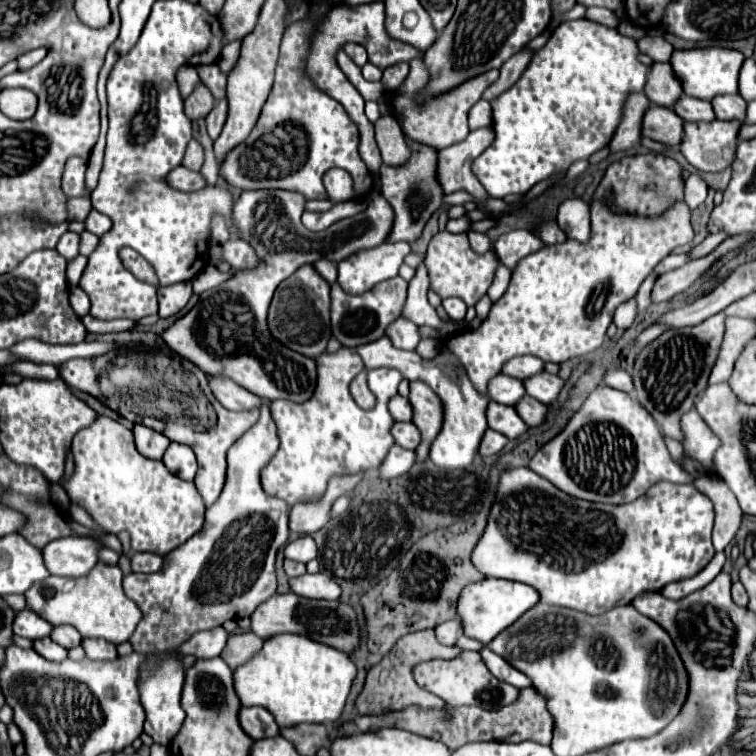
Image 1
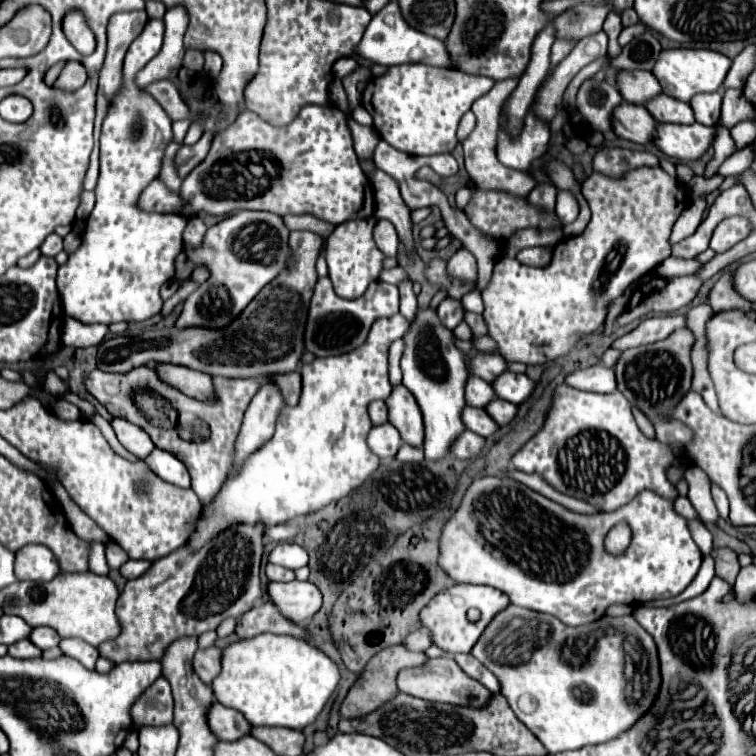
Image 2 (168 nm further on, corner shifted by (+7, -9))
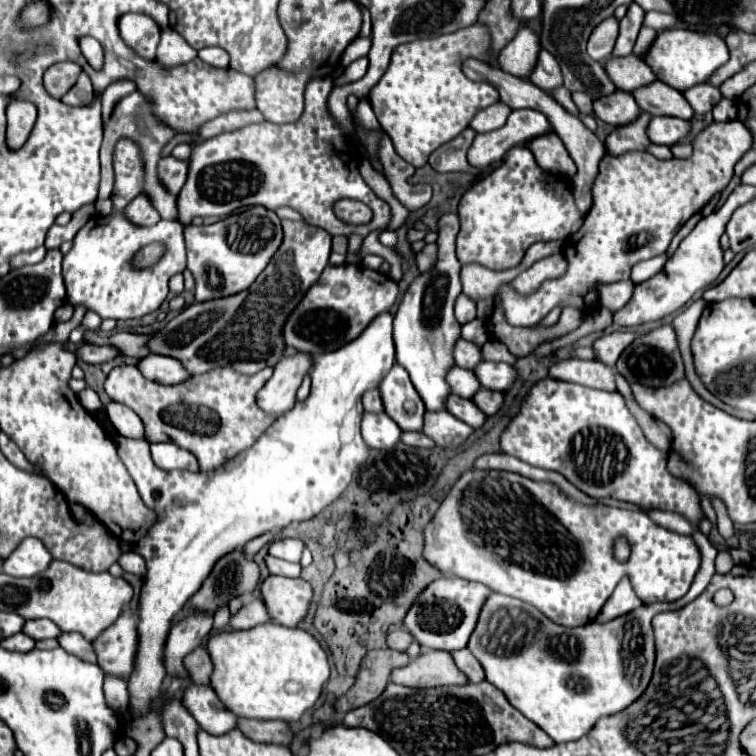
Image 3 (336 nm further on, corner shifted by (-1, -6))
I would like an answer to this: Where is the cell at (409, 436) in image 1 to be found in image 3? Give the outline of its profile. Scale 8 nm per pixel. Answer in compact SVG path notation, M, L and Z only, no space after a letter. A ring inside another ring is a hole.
M364 413L362 437L368 447L390 451L398 445L400 435L402 435L402 429L386 413L380 413L380 415Z

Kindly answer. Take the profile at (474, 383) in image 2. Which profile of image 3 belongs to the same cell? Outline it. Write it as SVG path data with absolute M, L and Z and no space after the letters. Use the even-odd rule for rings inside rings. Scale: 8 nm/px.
M454 367L454 371L450 371L450 383L454 387L454 395L464 399L472 399L482 389L474 371L466 371L462 367Z

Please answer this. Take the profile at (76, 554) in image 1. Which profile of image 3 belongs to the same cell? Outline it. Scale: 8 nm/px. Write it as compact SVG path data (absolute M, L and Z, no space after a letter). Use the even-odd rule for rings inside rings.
M28 537L24 539L10 557L6 557L4 573L12 577L34 577L48 569L52 563L52 555L40 539Z

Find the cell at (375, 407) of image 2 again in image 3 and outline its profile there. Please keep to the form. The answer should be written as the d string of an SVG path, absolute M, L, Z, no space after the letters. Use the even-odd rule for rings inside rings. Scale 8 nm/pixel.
M366 391L366 395L362 397L362 403L364 403L364 409L370 413L382 413L384 411L380 391Z

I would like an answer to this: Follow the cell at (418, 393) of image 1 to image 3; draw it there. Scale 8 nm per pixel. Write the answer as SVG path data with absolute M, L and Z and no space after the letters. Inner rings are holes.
M396 363L390 369L386 379L382 381L380 393L384 401L384 411L398 423L402 431L422 431L426 407L404 367Z

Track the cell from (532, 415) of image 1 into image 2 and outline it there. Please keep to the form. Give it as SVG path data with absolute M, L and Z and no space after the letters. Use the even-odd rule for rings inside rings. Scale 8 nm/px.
M496 398L494 402L490 402L490 406L486 406L486 410L488 410L488 416L496 424L500 424L500 426L508 424L516 416L516 404L506 402L506 400L500 400L500 398Z

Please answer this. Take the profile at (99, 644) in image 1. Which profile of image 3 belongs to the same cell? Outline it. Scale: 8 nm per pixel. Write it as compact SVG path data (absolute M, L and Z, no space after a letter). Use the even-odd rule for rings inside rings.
M64 633L58 637L58 643L62 649L66 649L68 653L84 659L84 661L90 661L90 663L96 663L96 651L94 651L94 645L90 641L86 641L80 633Z

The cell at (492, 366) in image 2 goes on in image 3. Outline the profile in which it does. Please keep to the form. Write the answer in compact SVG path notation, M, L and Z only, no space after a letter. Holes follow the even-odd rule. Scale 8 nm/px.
M460 339L458 341L458 347L454 347L454 359L458 359L458 367L474 369L478 363L484 361L482 347L478 347L476 343L470 343L470 341Z

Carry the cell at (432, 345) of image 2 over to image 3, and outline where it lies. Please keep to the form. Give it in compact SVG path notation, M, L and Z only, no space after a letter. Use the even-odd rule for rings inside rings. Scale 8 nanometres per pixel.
M444 213L438 221L438 263L436 267L412 281L404 293L398 313L394 315L394 345L396 361L408 371L418 395L422 397L426 411L444 411L446 399L452 395L452 389L446 381L448 371L454 363L454 347L460 339L460 323L454 317L454 301L460 295L458 267L456 257L456 235L460 229L458 215Z

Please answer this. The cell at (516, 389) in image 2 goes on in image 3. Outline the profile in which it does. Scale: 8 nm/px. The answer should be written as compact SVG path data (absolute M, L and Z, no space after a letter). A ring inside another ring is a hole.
M486 361L474 373L478 375L478 381L482 383L482 387L492 389L492 391L508 391L514 385L514 381L518 379L516 369L508 363Z

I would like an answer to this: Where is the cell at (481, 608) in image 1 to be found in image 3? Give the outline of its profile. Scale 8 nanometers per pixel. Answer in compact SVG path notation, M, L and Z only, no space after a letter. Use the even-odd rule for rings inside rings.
M442 577L430 583L430 587L426 587L426 591L416 599L412 611L404 619L404 627L414 635L414 639L422 647L444 651L464 649L470 641L470 635L478 623L478 615L490 593L492 589L484 587L482 583Z

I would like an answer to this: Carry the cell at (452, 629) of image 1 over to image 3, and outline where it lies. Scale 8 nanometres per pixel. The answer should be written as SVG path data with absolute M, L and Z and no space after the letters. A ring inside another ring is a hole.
M398 629L398 631L394 631L394 633L388 635L388 647L396 649L396 651L406 651L412 641L414 641L414 637L406 629Z

